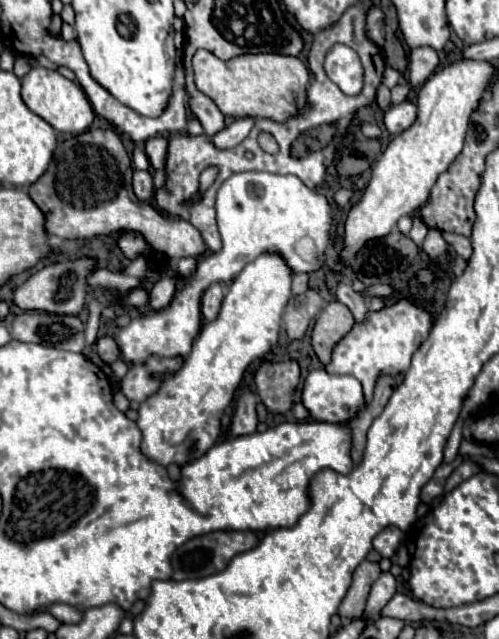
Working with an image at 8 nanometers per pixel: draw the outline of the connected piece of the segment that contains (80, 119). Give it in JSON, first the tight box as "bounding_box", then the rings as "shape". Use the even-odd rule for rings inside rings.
{"bounding_box":[22,67,94,135],"shape":[[[34,67],[22,77],[22,99],[30,111],[34,111],[38,117],[42,117],[46,123],[50,123],[60,133],[72,133],[80,135],[82,131],[90,129],[94,121],[92,105],[82,91],[82,87],[66,77],[62,77],[58,71],[50,71],[44,67]]]}

